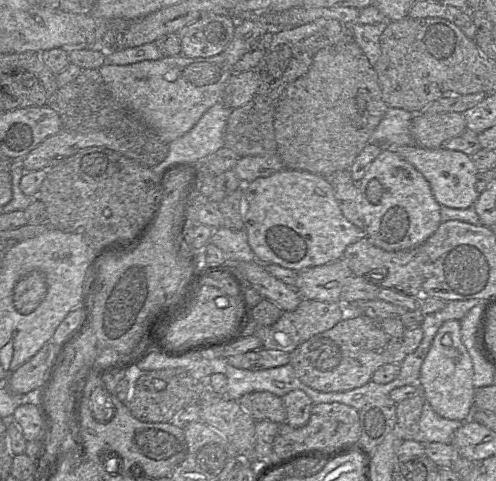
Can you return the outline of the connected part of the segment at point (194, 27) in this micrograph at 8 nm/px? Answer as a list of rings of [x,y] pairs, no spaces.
[[[205,15],[184,26],[176,33],[181,41],[181,55],[199,58],[220,54],[233,39],[236,26],[236,19],[228,15]]]

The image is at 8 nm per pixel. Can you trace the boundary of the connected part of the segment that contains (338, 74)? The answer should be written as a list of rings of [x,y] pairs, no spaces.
[[[350,32],[338,44],[320,50],[308,72],[280,96],[274,114],[277,153],[289,169],[321,176],[350,170],[387,109],[377,73]]]

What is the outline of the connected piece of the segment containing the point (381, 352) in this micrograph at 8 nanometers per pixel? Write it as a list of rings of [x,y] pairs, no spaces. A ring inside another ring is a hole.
[[[366,315],[356,318],[343,318],[334,327],[316,334],[300,344],[289,354],[289,363],[297,378],[306,386],[320,392],[342,392],[363,386],[371,381],[374,372],[388,363],[401,363],[407,355],[401,339],[386,333],[379,320]]]

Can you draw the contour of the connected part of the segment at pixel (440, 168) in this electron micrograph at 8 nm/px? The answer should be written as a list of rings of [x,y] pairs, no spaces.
[[[401,146],[391,149],[395,149],[397,154],[411,163],[424,176],[434,198],[441,206],[455,209],[473,207],[480,193],[475,188],[478,170],[469,155],[446,148],[427,149],[419,146]]]

